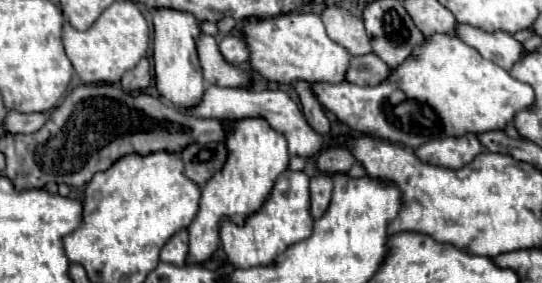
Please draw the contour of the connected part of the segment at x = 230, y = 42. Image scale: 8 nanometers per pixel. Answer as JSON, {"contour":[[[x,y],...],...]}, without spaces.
{"contour":[[[225,35],[219,43],[219,49],[223,53],[223,57],[233,63],[233,65],[239,65],[239,63],[245,63],[249,61],[249,47],[245,43],[243,37],[237,37],[237,35]]]}

